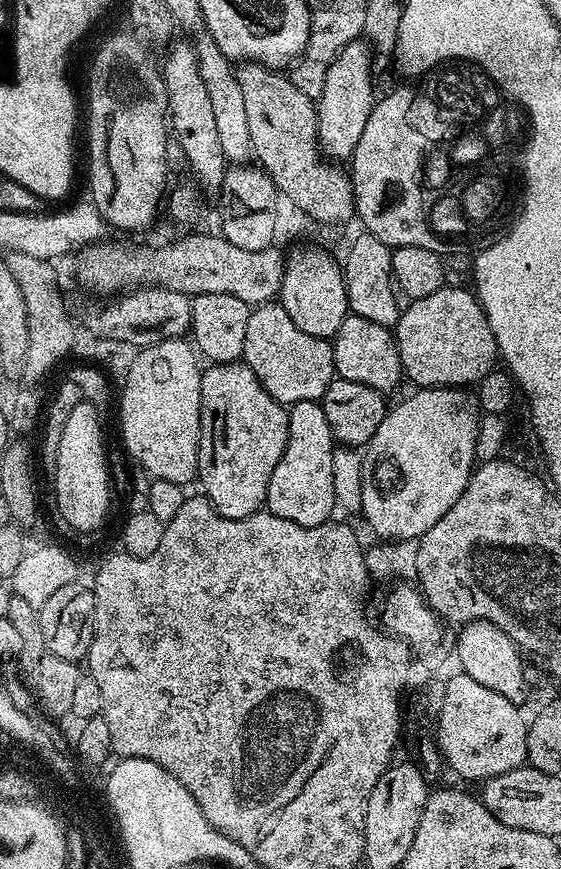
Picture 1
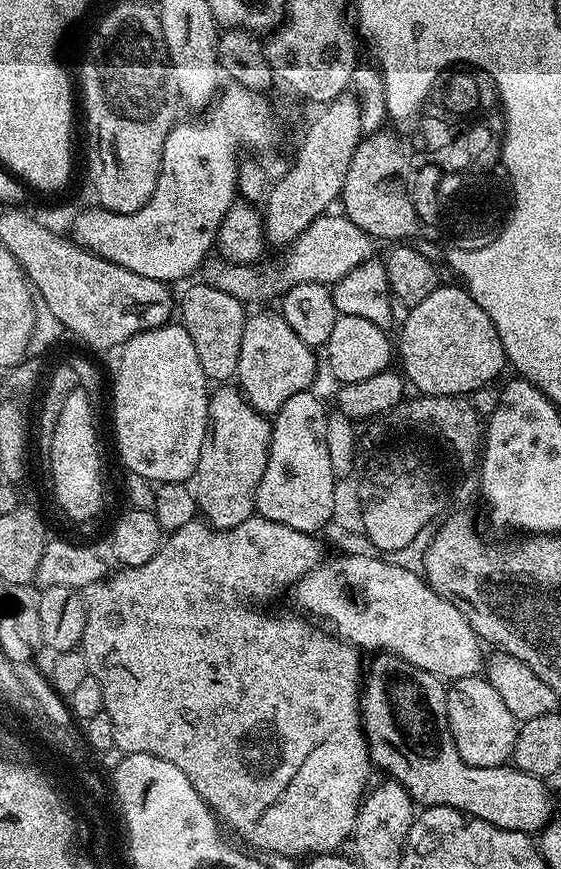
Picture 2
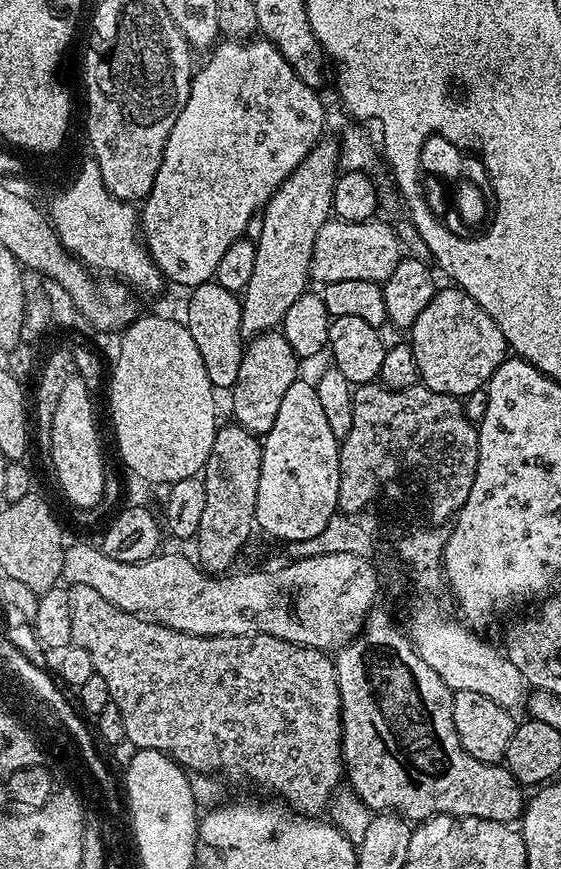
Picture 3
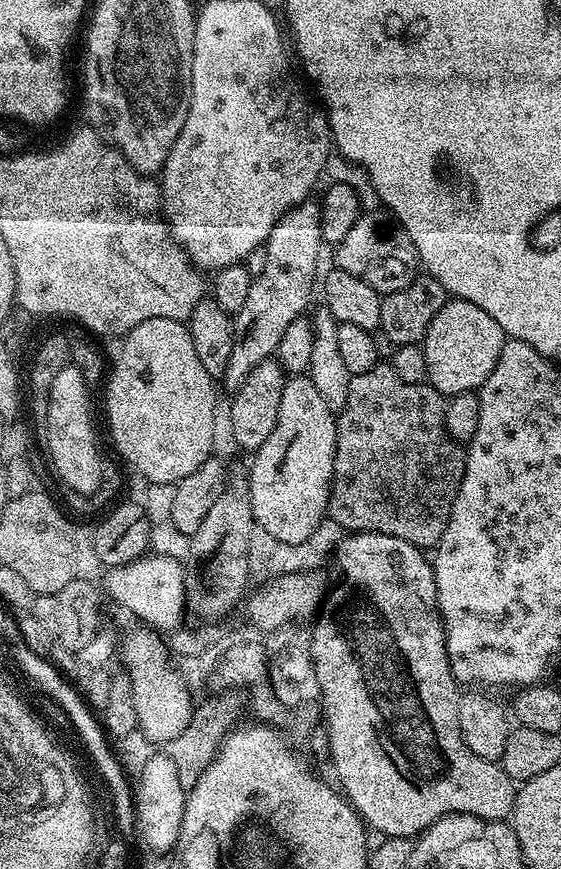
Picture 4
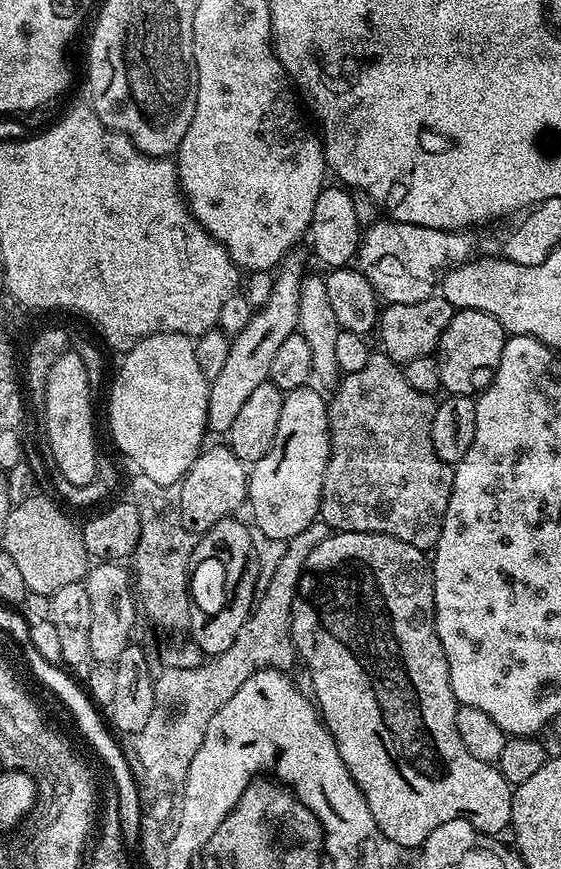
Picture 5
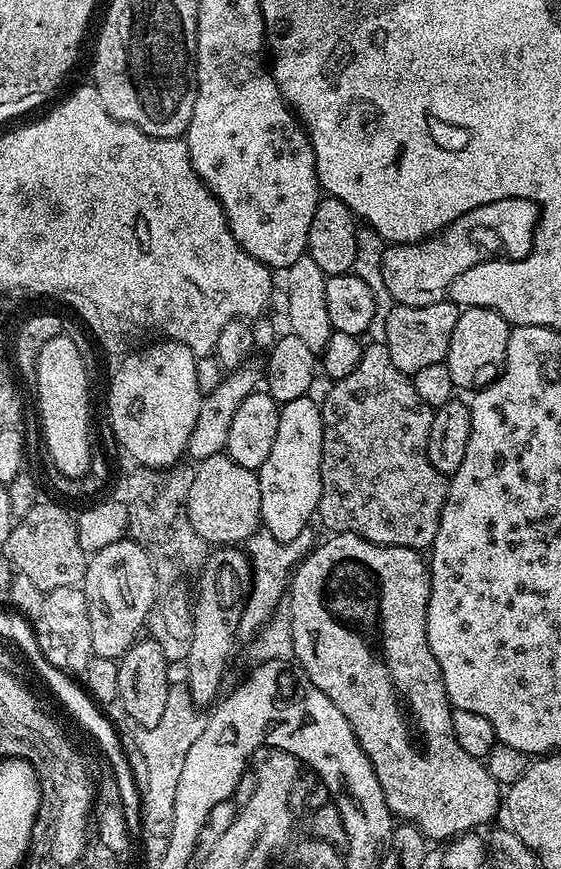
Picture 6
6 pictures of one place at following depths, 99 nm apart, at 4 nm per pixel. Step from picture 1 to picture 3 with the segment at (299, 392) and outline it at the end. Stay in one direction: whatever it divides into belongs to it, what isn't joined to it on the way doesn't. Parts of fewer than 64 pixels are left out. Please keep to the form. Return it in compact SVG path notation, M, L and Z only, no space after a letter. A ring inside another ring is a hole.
M273 330L251 337L244 350L242 366L238 369L238 382L234 382L230 389L235 423L241 424L255 437L263 437L270 426L274 426L274 418L278 418L278 406L286 390L290 390L290 386L297 380L299 372L296 371L300 367L301 361L294 350L290 350L290 342L286 342L283 331Z

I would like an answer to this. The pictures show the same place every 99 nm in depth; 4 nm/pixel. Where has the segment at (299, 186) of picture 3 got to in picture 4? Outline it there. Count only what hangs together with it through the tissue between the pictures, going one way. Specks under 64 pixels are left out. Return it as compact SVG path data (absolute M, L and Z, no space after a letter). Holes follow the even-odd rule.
M305 202L291 208L270 232L270 238L262 249L264 269L261 270L260 276L258 272L253 279L250 298L246 298L242 310L234 316L234 350L230 350L230 363L226 366L226 374L222 378L222 384L229 390L240 388L242 382L246 382L250 370L254 370L254 366L273 359L278 350L278 342L282 342L286 326L301 319L309 311L312 287L315 284L317 287L318 273L321 271L320 248L324 247L320 206L316 202Z

